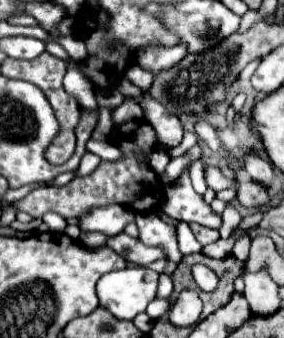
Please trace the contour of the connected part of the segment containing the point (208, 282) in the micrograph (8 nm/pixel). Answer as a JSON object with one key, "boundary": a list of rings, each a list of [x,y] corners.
{"boundary":[[[200,264],[193,267],[193,277],[197,286],[205,292],[214,291],[219,282],[218,277],[211,269]]]}

